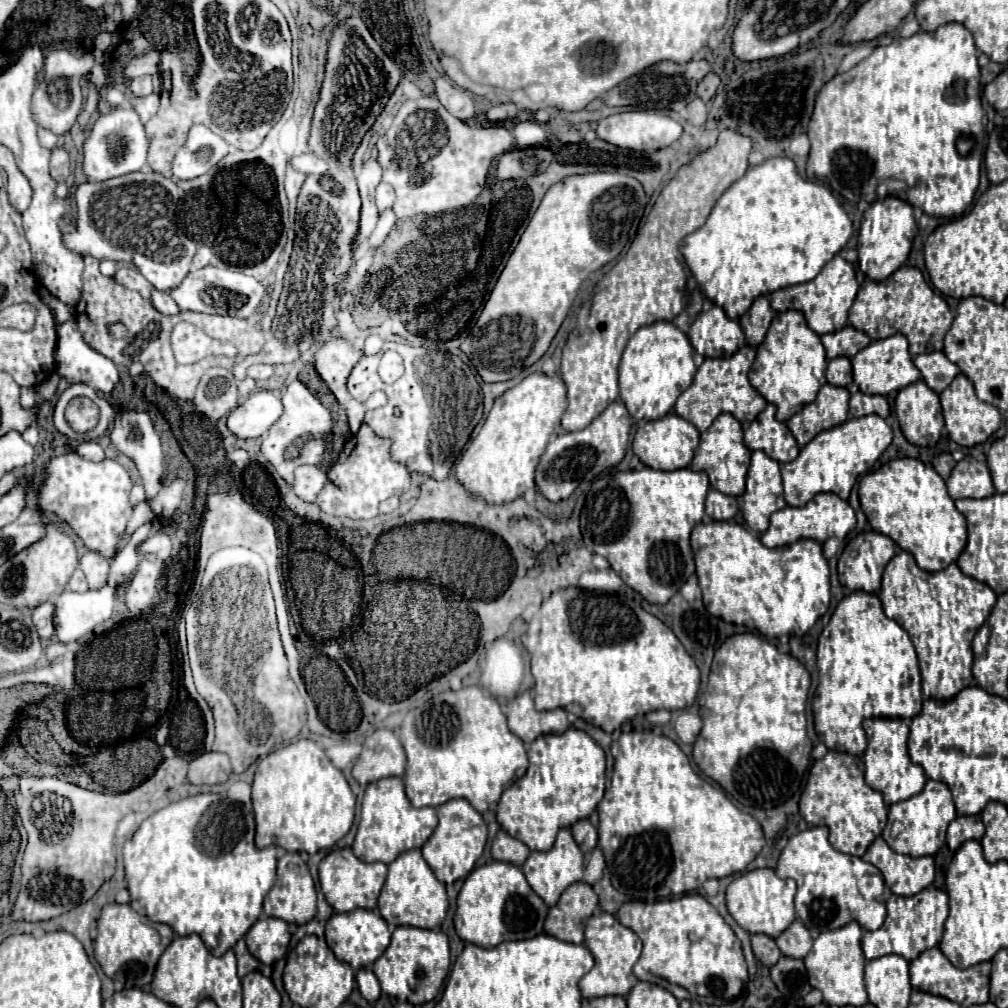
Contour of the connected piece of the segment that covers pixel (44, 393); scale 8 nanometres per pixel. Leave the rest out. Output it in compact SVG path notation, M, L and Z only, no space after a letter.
M50 374L50 376L38 386L38 404L50 400L50 398L56 394L58 382L60 382L60 376L58 376L58 374Z

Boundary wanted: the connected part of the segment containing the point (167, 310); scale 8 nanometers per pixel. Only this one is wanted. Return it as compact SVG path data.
M160 290L152 292L152 304L156 310L160 310L162 314L168 314L168 316L176 316L180 312L176 302L166 292L160 292Z

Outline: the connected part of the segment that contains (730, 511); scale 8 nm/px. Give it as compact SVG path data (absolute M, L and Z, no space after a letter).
M710 490L706 496L706 516L710 520L732 520L738 512L738 502L734 496L722 494L718 490Z

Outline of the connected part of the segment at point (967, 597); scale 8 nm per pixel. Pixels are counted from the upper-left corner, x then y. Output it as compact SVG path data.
M902 550L886 566L884 576L882 576L882 590L880 590L878 598L882 602L886 616L896 620L908 632L908 636L916 648L920 672L922 672L924 698L950 700L962 688L974 684L972 638L978 632L978 628L984 624L986 616L992 612L992 608L996 604L996 594L988 584L978 582L978 580L962 574L962 570L956 566L956 562L952 562L948 568L944 568L940 572L926 572L926 570L916 566L916 560L910 552Z

